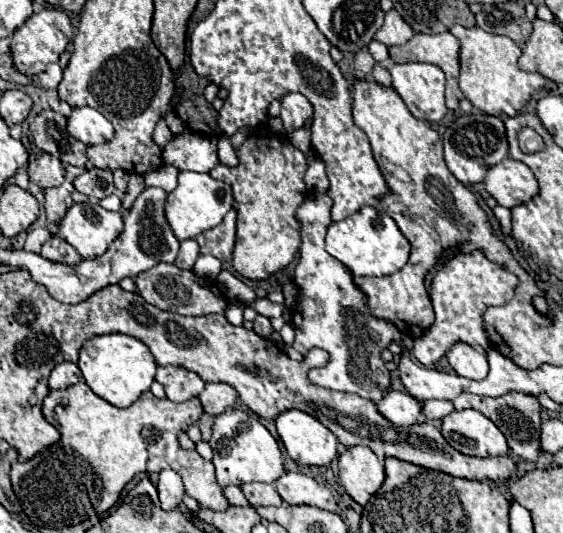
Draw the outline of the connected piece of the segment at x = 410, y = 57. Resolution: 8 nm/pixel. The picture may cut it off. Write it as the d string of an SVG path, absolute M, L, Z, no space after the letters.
M450 32L442 34L414 34L412 40L408 40L402 46L390 46L390 58L394 62L430 62L444 70L448 88L446 88L446 106L450 110L458 110L458 102L464 98L464 94L458 88L458 72L460 72L460 60L458 60L460 44L456 36Z

